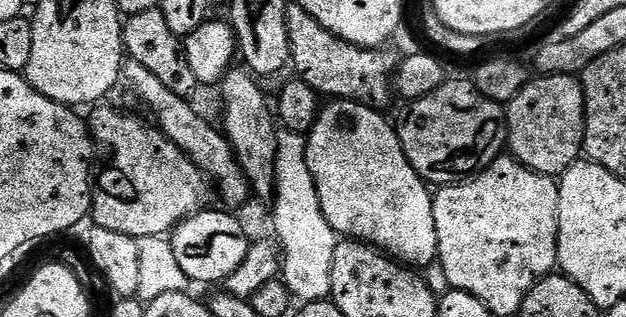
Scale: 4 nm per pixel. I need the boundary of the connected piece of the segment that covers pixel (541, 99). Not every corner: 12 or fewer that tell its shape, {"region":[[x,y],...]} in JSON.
{"region":[[541,76],[507,105],[514,160],[560,177],[583,152],[585,89]]}

